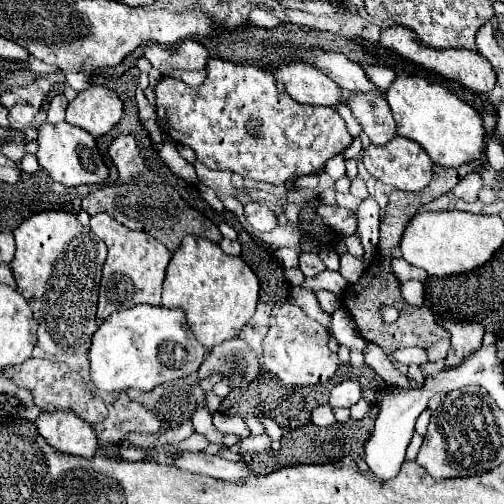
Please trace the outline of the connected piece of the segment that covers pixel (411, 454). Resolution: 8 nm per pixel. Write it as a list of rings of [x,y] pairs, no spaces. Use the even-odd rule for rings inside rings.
[[[414,432],[413,438],[407,448],[405,460],[415,460],[419,449],[423,443],[424,437]]]

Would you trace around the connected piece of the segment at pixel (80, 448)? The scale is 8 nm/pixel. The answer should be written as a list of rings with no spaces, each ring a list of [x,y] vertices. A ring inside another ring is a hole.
[[[43,411],[35,421],[39,433],[55,447],[71,455],[93,457],[97,449],[97,437],[89,423],[85,423],[75,411]]]

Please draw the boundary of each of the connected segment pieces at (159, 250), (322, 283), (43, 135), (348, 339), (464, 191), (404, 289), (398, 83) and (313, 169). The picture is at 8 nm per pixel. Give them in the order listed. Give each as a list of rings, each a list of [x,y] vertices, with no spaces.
[[[99,213],[91,217],[91,231],[101,237],[107,245],[107,259],[103,265],[101,289],[99,289],[99,305],[97,315],[107,319],[111,313],[123,309],[131,309],[139,303],[161,305],[161,285],[165,279],[165,269],[171,259],[171,251],[143,231],[131,231],[111,219],[107,213]]]
[[[325,269],[317,277],[305,277],[305,289],[311,289],[311,291],[327,289],[327,291],[331,291],[335,295],[341,295],[343,287],[347,287],[347,283],[345,283],[345,279],[337,271]]]
[[[41,123],[37,143],[39,143],[39,151],[37,151],[39,165],[49,171],[53,181],[77,187],[77,185],[87,185],[87,183],[101,185],[109,179],[109,167],[99,155],[93,135],[87,133],[85,129],[73,127],[69,123],[57,123],[57,125]]]
[[[339,307],[333,313],[333,321],[331,321],[331,333],[337,337],[337,341],[341,345],[345,345],[351,351],[359,351],[365,353],[369,347],[369,341],[363,339],[357,331],[355,331],[355,323],[351,323],[351,317],[347,315],[347,311],[343,311],[343,307]]]
[[[473,171],[473,173],[465,175],[457,183],[457,187],[453,187],[453,195],[463,199],[463,201],[477,201],[477,193],[479,193],[481,187],[483,187],[483,179],[477,171]]]
[[[405,281],[401,285],[401,295],[413,307],[421,307],[425,303],[425,289],[421,281]]]
[[[397,77],[385,91],[385,97],[393,111],[397,133],[417,141],[433,163],[449,169],[457,169],[465,163],[477,163],[479,169],[487,167],[487,133],[483,119],[455,93],[421,77]]]
[[[211,59],[207,63],[207,79],[199,89],[193,89],[175,77],[163,77],[155,87],[155,95],[159,127],[173,141],[191,147],[197,153],[197,161],[209,169],[229,169],[241,177],[253,177],[273,185],[281,185],[293,177],[321,173],[331,157],[339,155],[353,143],[343,117],[335,109],[297,103],[285,91],[277,91],[273,73],[253,65]]]

